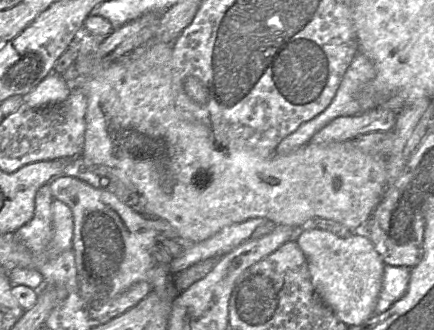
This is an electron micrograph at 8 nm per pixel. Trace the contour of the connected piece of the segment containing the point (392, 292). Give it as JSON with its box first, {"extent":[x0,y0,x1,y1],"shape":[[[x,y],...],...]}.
{"extent":[375,265,412,314],"shape":[[[385,265],[382,288],[377,300],[375,314],[389,309],[407,291],[412,268]]]}

